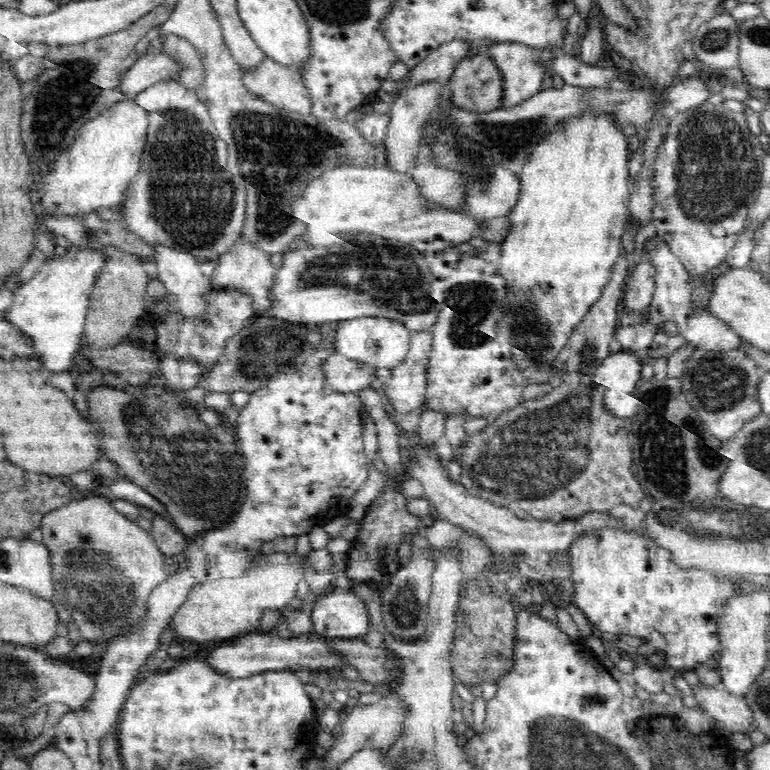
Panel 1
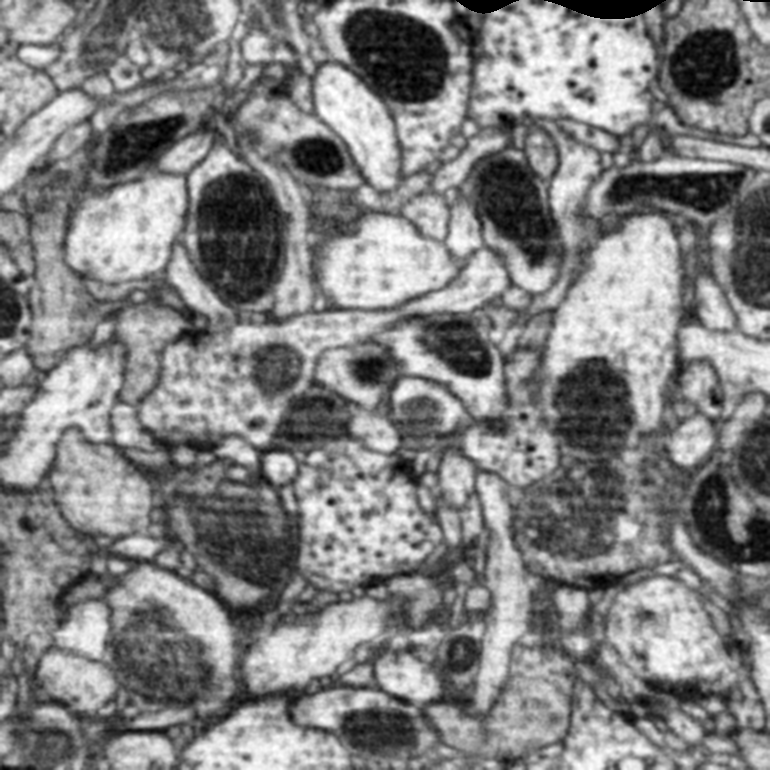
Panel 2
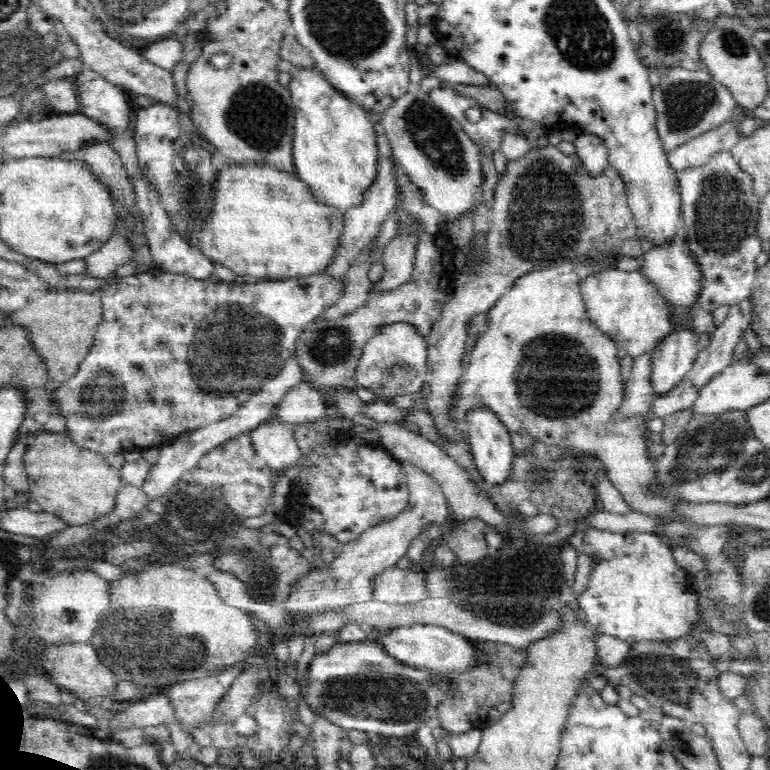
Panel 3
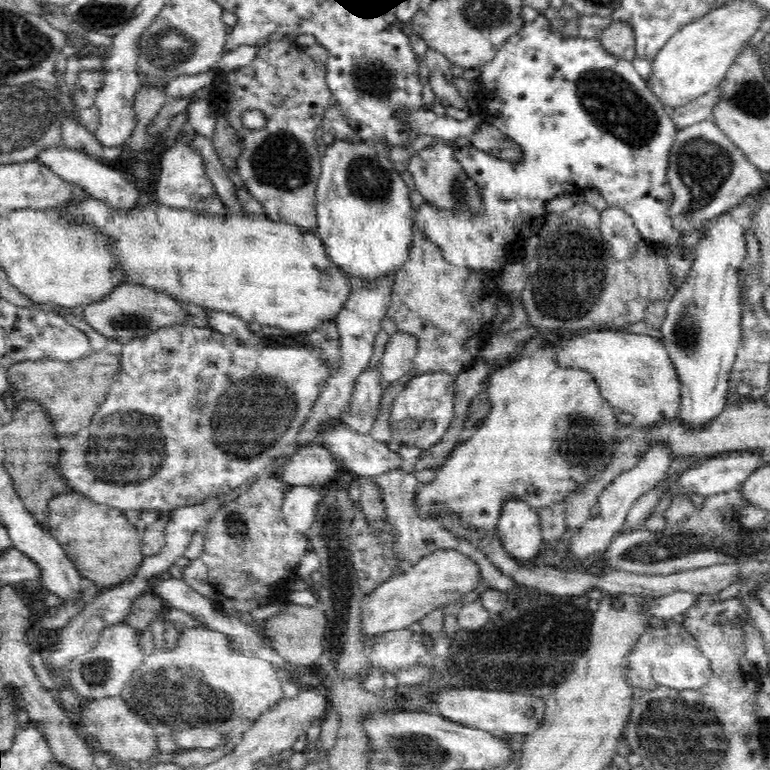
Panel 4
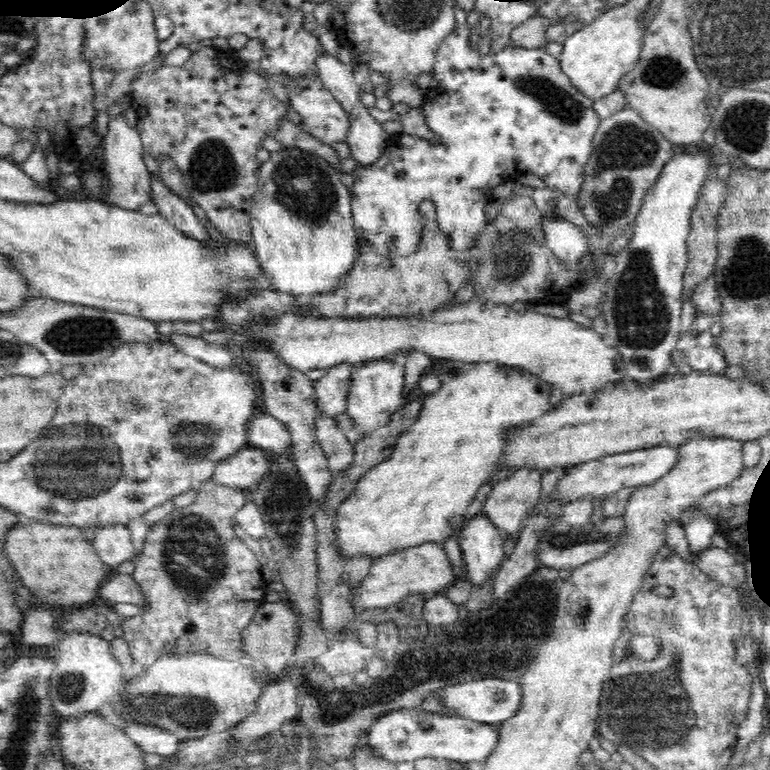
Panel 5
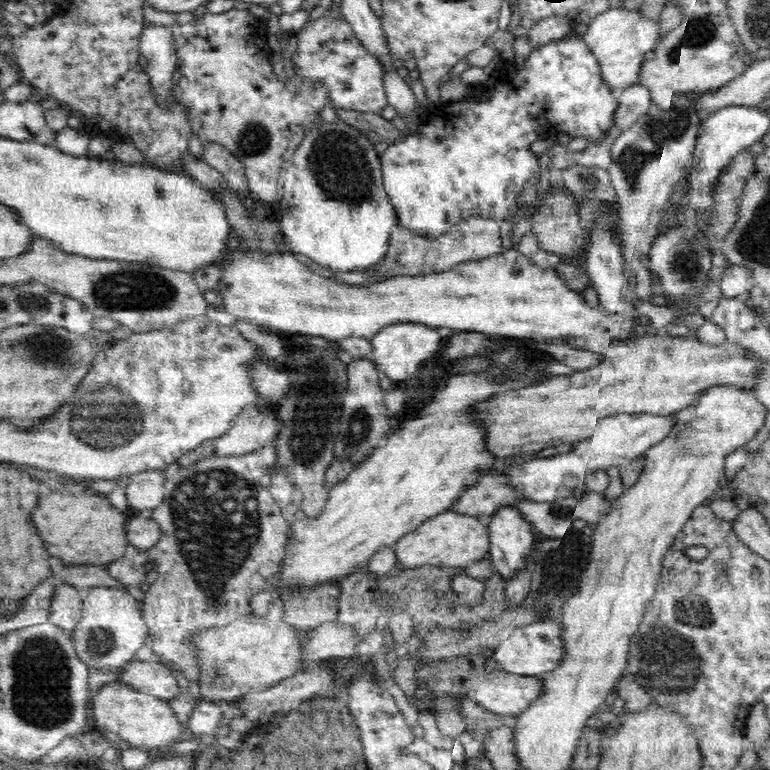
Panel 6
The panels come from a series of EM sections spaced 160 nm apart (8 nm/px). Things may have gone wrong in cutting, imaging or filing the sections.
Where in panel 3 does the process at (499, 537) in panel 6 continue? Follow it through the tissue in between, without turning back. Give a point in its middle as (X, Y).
(494, 456)

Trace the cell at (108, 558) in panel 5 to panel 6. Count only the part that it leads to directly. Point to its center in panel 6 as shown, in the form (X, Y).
(145, 491)

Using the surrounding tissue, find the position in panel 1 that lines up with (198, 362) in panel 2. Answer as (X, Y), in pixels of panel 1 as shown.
(149, 306)

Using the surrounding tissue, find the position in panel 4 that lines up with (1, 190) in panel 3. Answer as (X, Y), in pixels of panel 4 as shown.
(27, 235)

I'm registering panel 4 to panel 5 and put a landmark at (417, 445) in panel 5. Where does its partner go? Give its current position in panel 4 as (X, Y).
(468, 455)

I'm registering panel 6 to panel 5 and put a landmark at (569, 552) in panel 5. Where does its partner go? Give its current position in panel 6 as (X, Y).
(597, 505)

